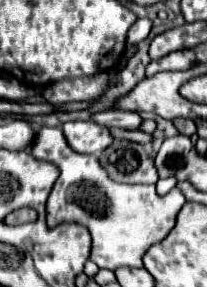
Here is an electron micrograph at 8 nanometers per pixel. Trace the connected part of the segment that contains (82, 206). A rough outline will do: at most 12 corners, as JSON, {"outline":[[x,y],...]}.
{"outline":[[42,127],[30,151],[60,169],[46,221],[86,225],[100,269],[142,267],[186,203],[174,187],[110,181]]}

